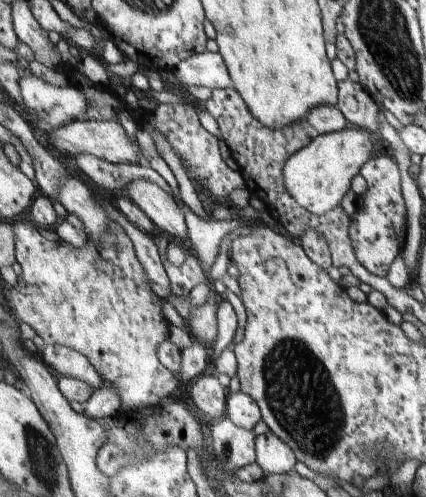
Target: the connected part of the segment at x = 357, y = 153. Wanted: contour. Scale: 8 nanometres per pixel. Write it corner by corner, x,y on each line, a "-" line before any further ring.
348,124
340,132
330,132
312,140
312,146
304,146
292,162
288,162
288,170
284,170
285,183
292,198
298,200
300,206
314,214
326,214
340,205
344,194
350,190
352,178
367,164
374,150
374,138
360,126

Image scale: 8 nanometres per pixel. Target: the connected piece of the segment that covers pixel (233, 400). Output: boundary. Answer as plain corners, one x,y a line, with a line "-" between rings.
242,390
228,392
226,416
236,426
248,429
253,429
263,419
259,403
248,394
244,394

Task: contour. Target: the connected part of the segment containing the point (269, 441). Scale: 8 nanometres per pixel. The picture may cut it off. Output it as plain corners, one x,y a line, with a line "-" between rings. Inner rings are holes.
272,430
256,435
256,463
269,475
280,475
294,469
298,458
288,444
284,444

